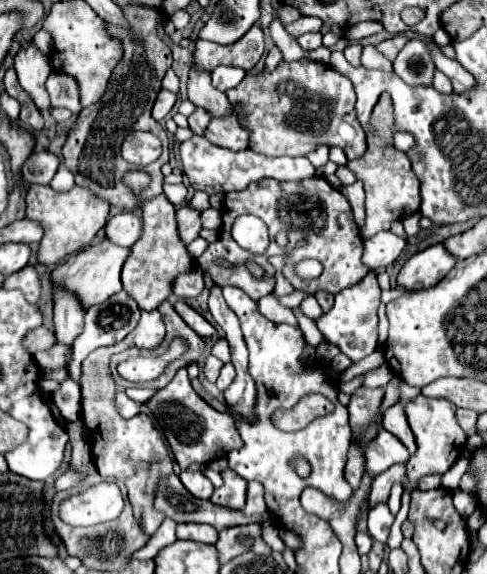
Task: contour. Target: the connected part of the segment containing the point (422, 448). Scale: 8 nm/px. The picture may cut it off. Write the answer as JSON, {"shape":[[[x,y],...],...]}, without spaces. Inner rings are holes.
{"shape":[[[423,395],[415,397],[411,403],[405,405],[409,425],[411,425],[415,439],[417,439],[417,451],[407,461],[407,491],[409,493],[417,489],[419,477],[433,475],[433,473],[443,475],[463,453],[465,443],[467,443],[467,435],[457,423],[455,409],[457,407],[451,405],[451,401],[447,401],[447,399],[429,399]]]}

